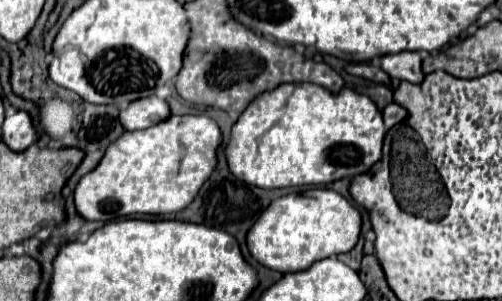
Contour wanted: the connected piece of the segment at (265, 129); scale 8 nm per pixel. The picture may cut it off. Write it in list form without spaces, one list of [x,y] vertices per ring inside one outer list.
[[[281,84],[253,100],[233,126],[227,146],[229,168],[259,188],[329,184],[365,174],[383,156],[383,114],[377,104],[351,88],[337,94],[317,84]]]

